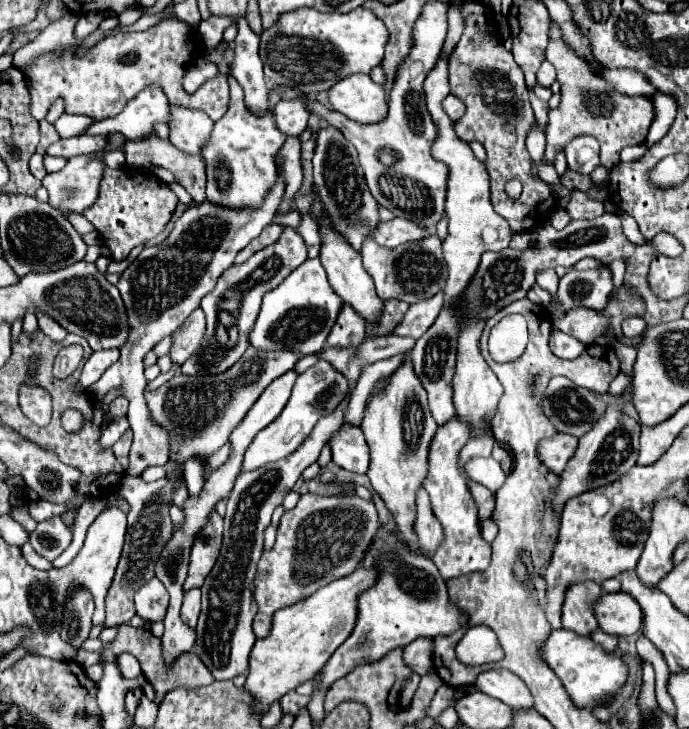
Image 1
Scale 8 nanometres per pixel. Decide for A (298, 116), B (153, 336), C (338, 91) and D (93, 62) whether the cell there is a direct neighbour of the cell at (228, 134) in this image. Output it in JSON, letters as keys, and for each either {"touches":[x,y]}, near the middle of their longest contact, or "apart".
{"A":{"touches":[275,125]},"B":{"touches":[243,210]},"C":"apart","D":{"touches":[228,100]}}

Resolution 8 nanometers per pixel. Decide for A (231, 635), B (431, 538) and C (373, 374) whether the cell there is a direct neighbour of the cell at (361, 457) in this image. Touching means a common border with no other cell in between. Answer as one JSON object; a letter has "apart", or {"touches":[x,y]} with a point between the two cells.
{"A":{"touches":[336,431]},"B":"apart","C":{"touches":[353,423]}}

